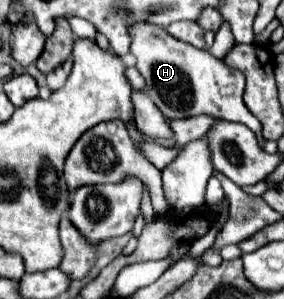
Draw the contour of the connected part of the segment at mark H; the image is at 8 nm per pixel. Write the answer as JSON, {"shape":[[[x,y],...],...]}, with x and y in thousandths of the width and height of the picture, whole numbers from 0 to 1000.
{"shape":[[[511,74],[468,87],[461,181],[482,194],[482,234],[511,261],[518,321],[567,368],[588,408],[729,381],[757,401],[863,415],[905,448],[919,482],[933,475],[919,455],[912,401],[856,348],[849,321],[863,294],[863,254],[842,234],[799,227],[729,167],[701,167],[637,134],[609,134],[609,120],[595,120],[574,94],[539,94],[539,80]]]}

